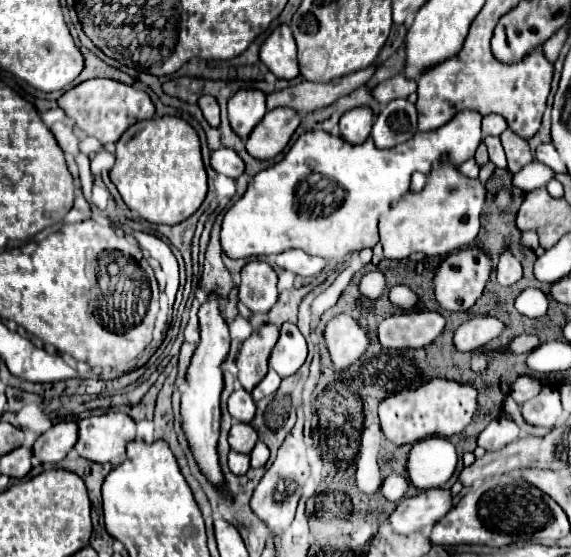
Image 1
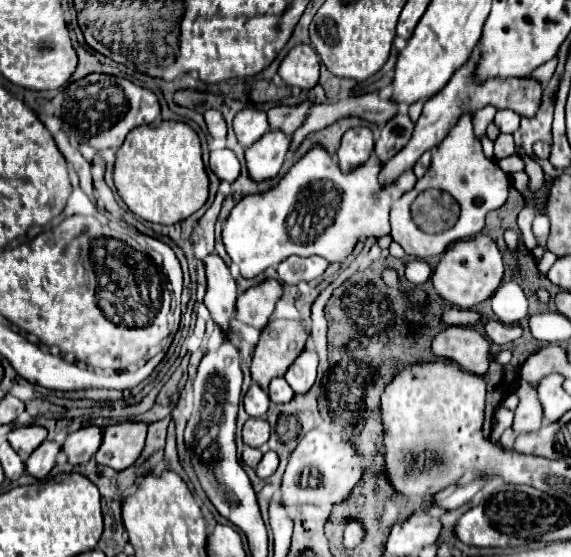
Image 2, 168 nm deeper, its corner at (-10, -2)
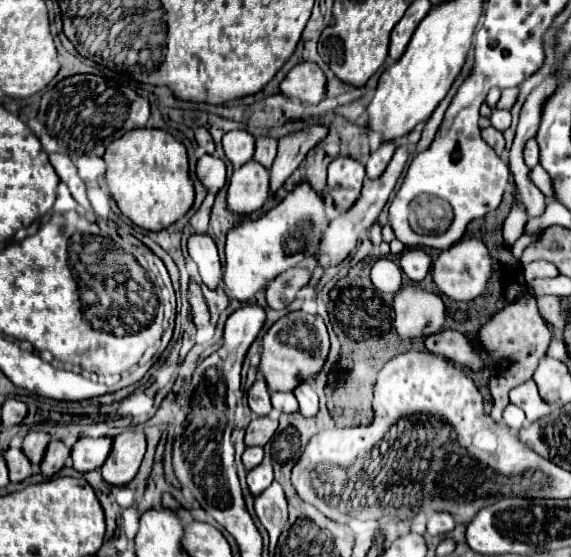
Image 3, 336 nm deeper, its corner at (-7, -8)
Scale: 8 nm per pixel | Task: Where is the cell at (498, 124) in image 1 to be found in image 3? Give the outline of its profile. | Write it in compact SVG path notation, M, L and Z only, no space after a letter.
M493 110L491 114L491 124L497 128L497 130L507 130L511 126L511 114L509 110Z

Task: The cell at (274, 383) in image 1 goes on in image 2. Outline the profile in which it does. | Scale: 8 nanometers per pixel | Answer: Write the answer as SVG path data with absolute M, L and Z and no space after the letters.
M274 378L270 382L270 400L274 404L288 402L288 400L292 400L292 396L294 396L294 392L290 390L290 384L284 378Z

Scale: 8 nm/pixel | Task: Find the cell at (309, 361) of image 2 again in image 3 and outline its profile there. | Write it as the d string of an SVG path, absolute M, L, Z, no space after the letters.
M305 382L305 384L297 386L293 394L299 400L303 416L315 416L319 412L319 398L317 398L317 392L315 392L311 382Z

